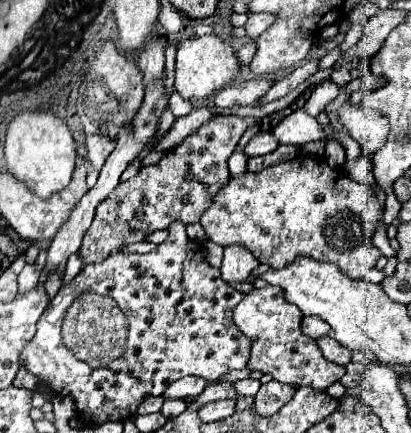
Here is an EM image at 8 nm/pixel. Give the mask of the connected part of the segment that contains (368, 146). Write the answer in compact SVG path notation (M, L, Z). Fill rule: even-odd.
M345 103L339 109L339 121L359 141L363 153L367 155L373 155L387 141L389 123L379 111L371 111L363 105Z

